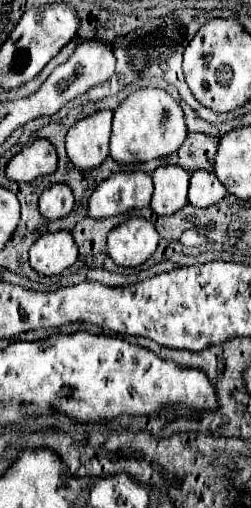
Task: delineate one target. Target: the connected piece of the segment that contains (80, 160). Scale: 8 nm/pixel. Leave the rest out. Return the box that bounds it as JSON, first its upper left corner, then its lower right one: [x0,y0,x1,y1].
[67,111,113,169]

